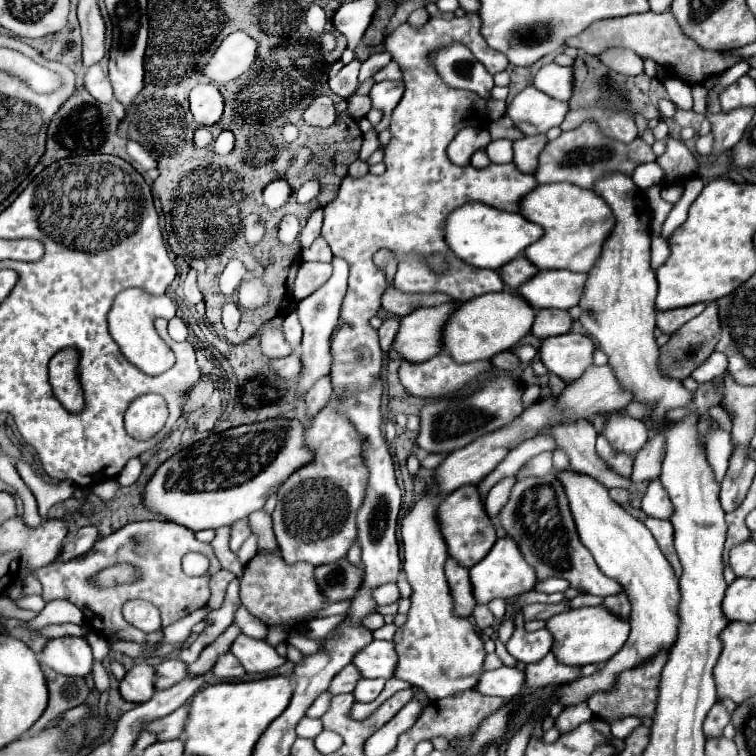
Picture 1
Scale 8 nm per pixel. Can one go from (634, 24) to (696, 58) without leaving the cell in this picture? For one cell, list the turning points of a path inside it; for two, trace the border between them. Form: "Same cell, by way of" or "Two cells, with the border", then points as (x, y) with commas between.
Same cell, by way of (668, 56)

